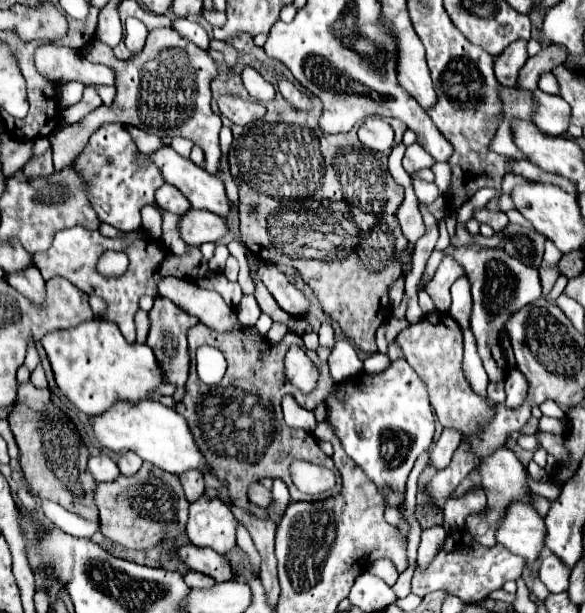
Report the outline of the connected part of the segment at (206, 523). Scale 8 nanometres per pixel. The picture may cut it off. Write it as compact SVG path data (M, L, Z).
M200 497L190 505L186 533L196 547L210 547L216 553L228 553L238 547L236 527L236 517L220 499L208 501L206 497Z

